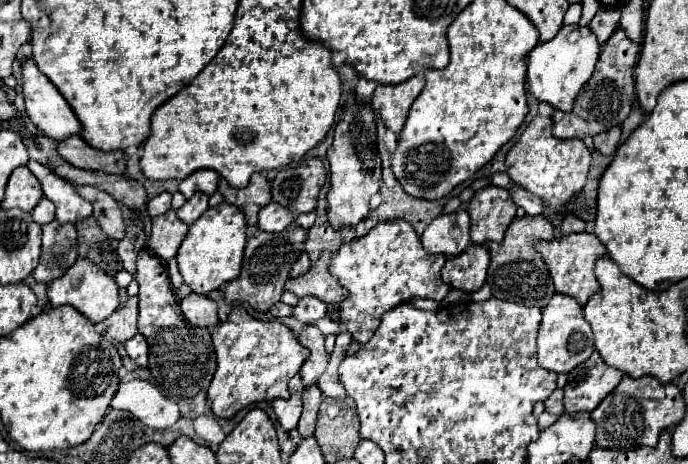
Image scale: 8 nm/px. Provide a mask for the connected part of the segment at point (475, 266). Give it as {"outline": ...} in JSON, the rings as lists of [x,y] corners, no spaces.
{"outline":[[[469,245],[465,253],[453,259],[453,263],[465,273],[465,277],[461,281],[453,281],[451,285],[463,293],[479,291],[489,269],[489,249],[485,245]]]}

